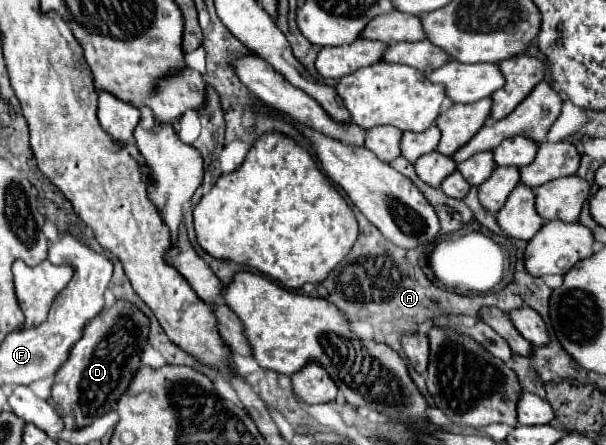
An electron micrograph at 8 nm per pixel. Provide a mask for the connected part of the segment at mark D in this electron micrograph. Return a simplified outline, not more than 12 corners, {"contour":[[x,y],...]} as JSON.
{"contour":[[102,310],[54,374],[52,404],[84,428],[142,366],[148,318]]}

